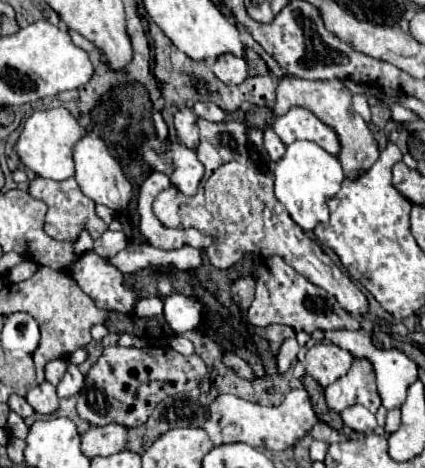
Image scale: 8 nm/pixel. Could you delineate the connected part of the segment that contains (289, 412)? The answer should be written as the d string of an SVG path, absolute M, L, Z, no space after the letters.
M292 388L280 406L260 406L256 402L242 400L234 394L220 394L210 404L210 418L204 422L204 430L210 440L218 444L226 442L244 442L254 448L270 448L270 450L286 450L298 438L306 436L310 428L318 422L308 392L304 388Z

